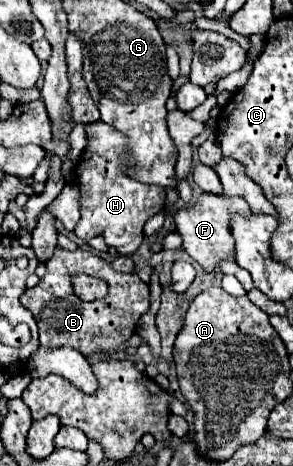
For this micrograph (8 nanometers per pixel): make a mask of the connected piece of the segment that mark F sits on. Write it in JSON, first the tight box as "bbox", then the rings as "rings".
{"bbox":[174,193,250,271],"rings":[[[200,193],[188,207],[176,211],[174,223],[176,223],[176,231],[180,233],[180,237],[184,241],[182,247],[206,271],[218,271],[218,263],[234,253],[232,233],[230,233],[230,215],[236,211],[246,215],[246,211],[250,211],[250,207],[240,197],[212,195],[212,193]]]}

